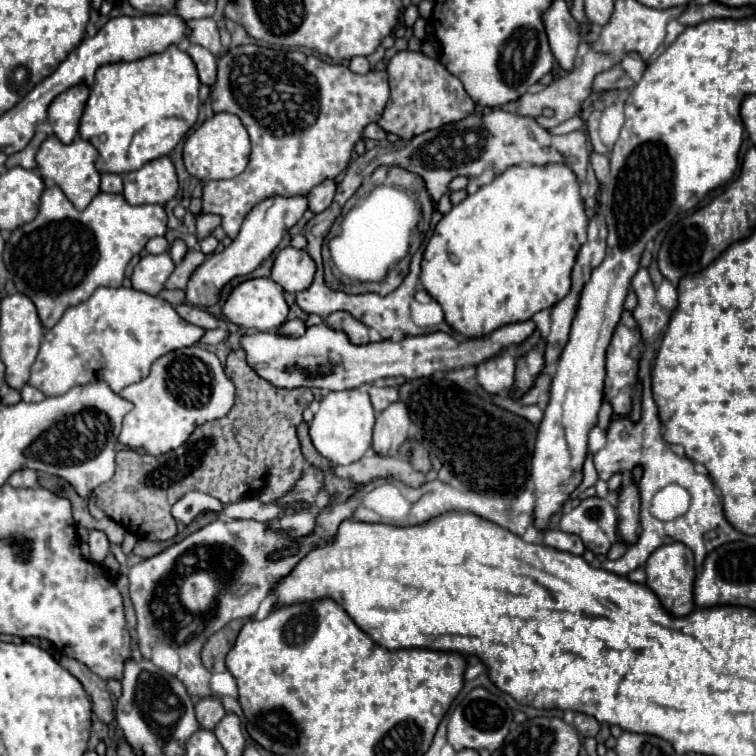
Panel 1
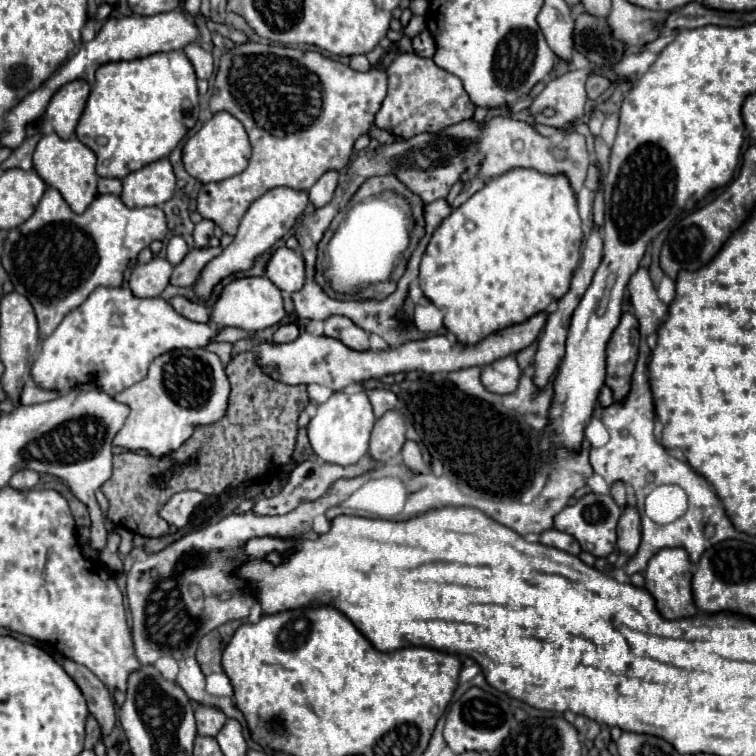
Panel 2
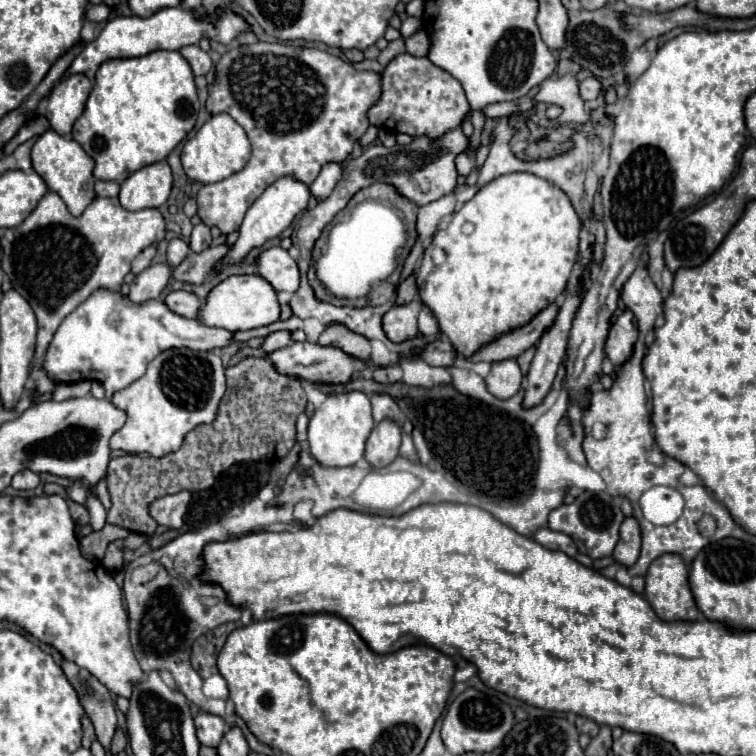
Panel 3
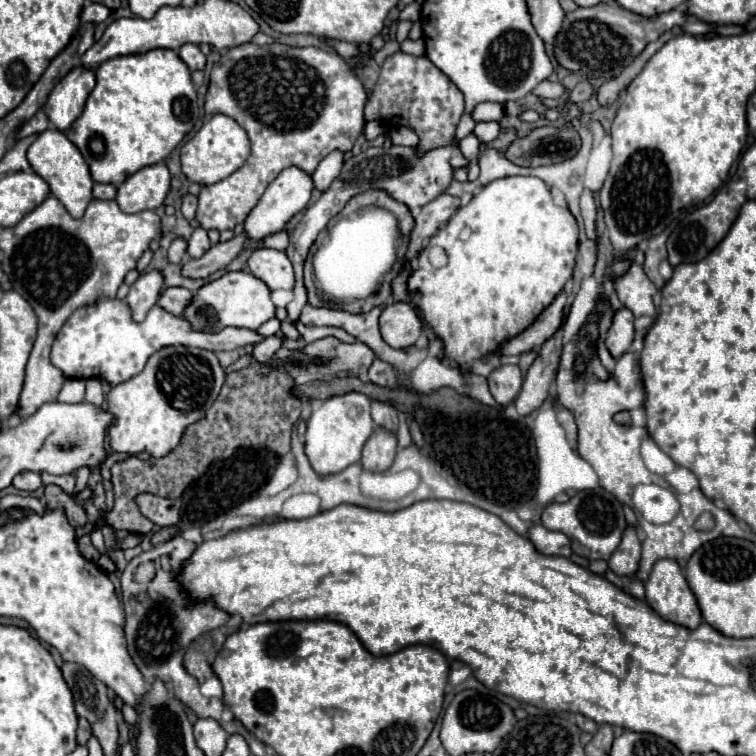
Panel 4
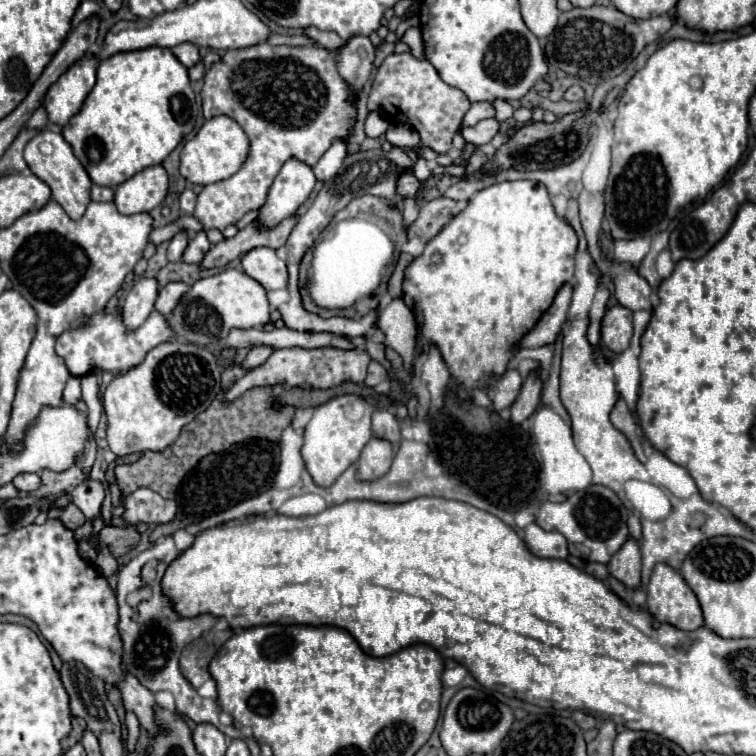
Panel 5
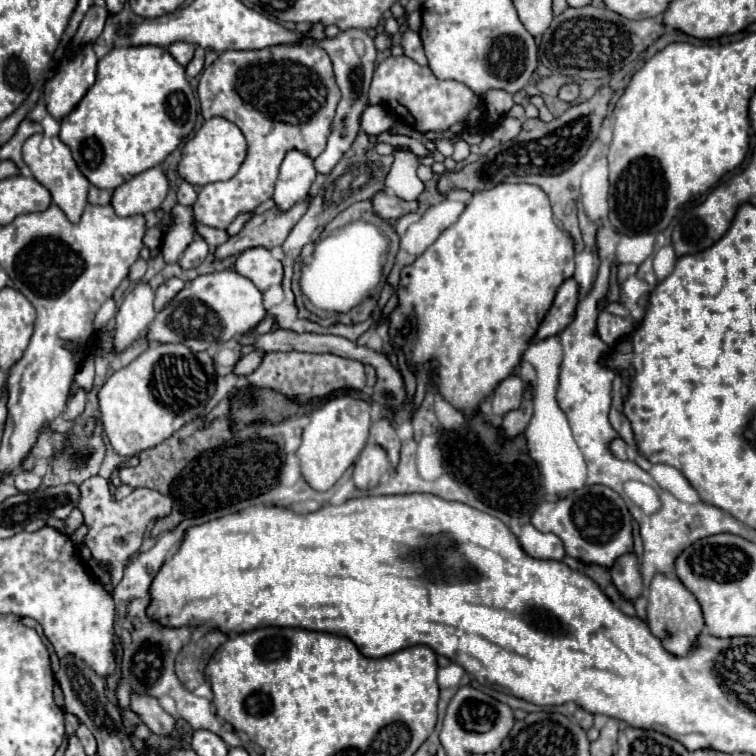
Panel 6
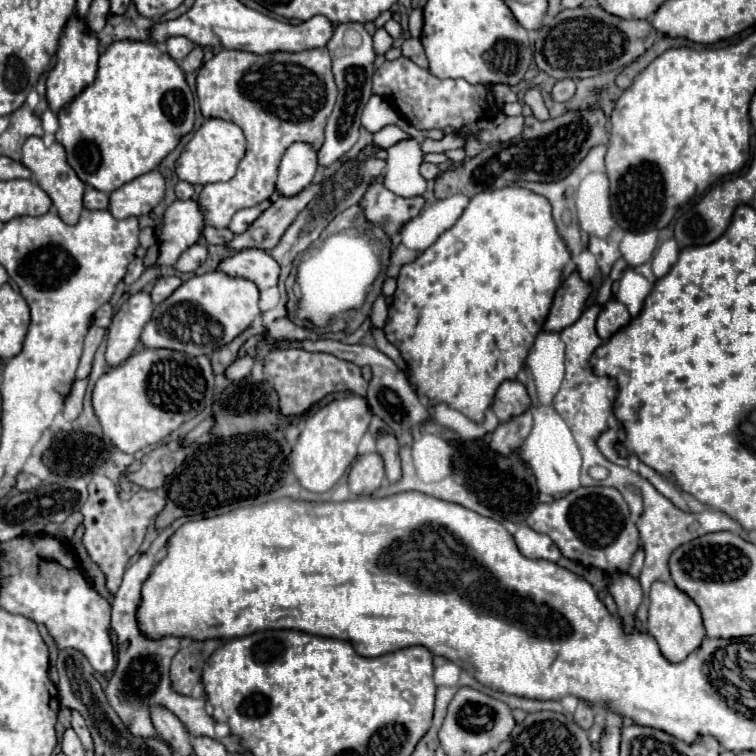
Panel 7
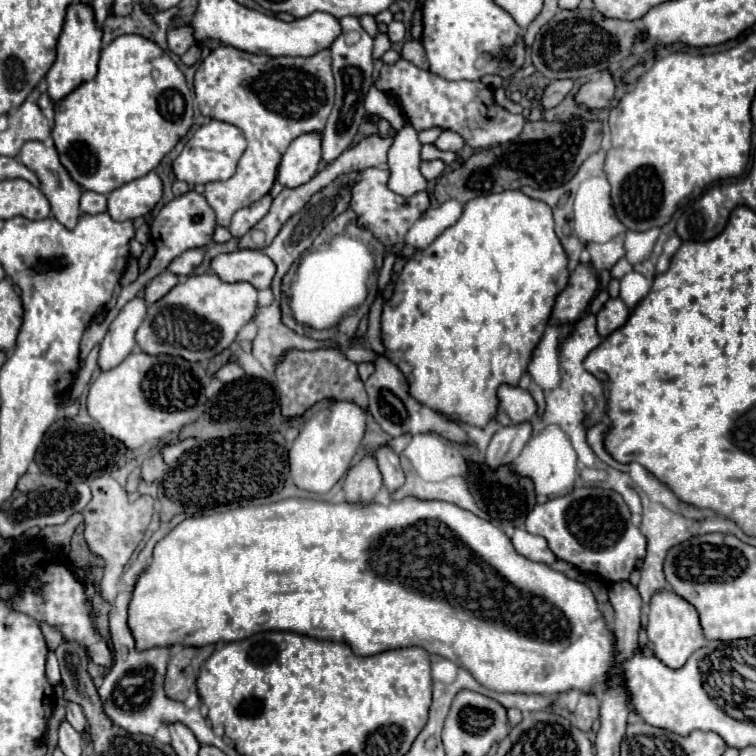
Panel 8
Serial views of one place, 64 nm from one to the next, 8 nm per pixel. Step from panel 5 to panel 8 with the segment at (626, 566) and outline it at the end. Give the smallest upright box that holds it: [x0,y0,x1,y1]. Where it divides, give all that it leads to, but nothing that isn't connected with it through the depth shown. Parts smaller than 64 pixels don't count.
[610,582,642,660]

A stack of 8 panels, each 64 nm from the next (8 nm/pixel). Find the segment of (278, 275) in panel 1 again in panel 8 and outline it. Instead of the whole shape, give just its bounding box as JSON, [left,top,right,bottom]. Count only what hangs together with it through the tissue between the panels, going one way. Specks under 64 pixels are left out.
[210,250,274,290]

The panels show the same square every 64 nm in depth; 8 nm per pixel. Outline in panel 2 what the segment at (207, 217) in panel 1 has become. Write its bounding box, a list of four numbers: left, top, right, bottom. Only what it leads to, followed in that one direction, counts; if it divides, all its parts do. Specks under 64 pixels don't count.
[194,220,214,248]

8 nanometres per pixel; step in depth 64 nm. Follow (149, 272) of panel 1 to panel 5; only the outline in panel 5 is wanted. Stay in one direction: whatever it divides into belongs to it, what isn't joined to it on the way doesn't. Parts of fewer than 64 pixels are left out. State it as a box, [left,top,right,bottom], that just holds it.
[120,278,158,332]

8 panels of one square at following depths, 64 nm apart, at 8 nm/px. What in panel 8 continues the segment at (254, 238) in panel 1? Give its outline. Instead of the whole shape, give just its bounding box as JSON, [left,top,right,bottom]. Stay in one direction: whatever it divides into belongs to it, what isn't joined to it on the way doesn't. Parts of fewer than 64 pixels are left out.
[278,132,322,188]

